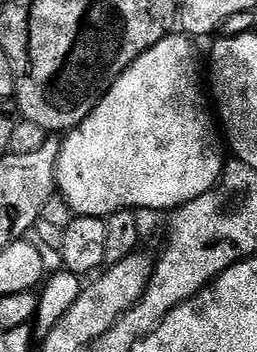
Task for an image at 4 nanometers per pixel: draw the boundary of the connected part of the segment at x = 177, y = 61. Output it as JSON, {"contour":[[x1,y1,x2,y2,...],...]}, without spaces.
{"contour":[[184,35,163,37,157,45,150,47,150,51,146,51,114,82,108,94,98,103,98,107,94,107,92,114,63,138,56,163,56,187,59,196,63,198,68,209,73,214,81,217,105,218,108,214,117,213,120,209,133,211,141,211,140,209,168,209,167,211,175,211,180,206,185,205,187,201,198,199,217,188,226,164,226,158,224,158,224,153,226,157,226,149,222,144,217,122,206,104,206,93,202,88,202,69,201,66,200,69,196,66,196,49,191,44,195,45]]}

